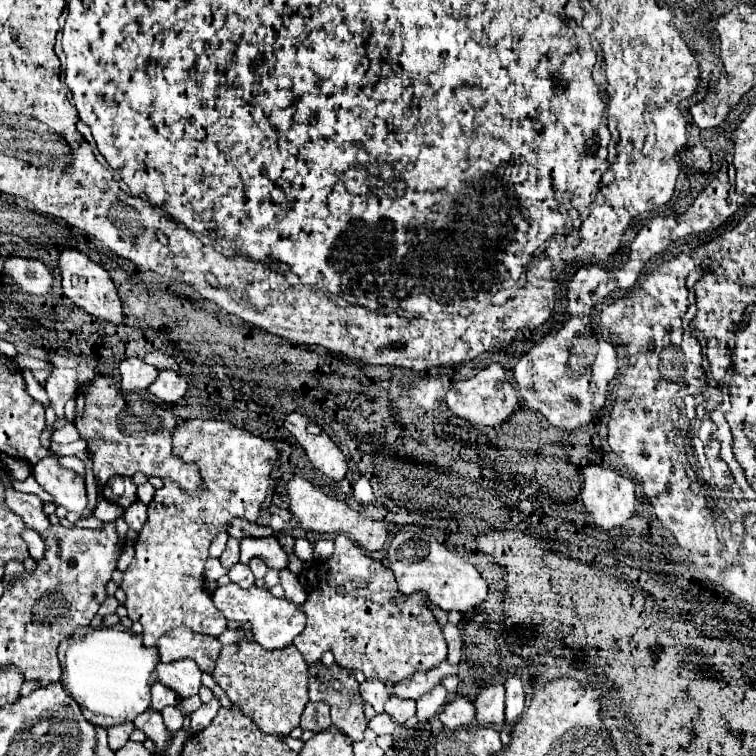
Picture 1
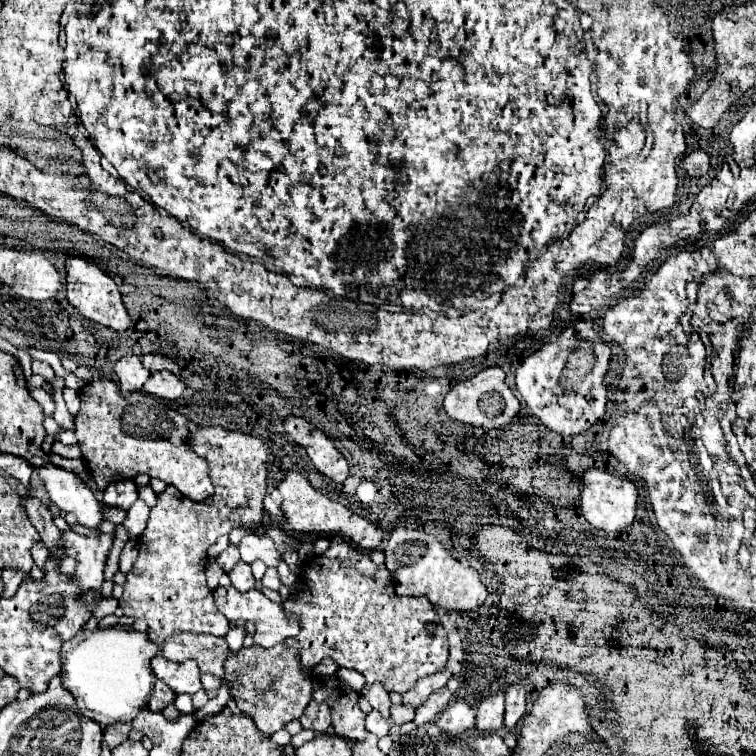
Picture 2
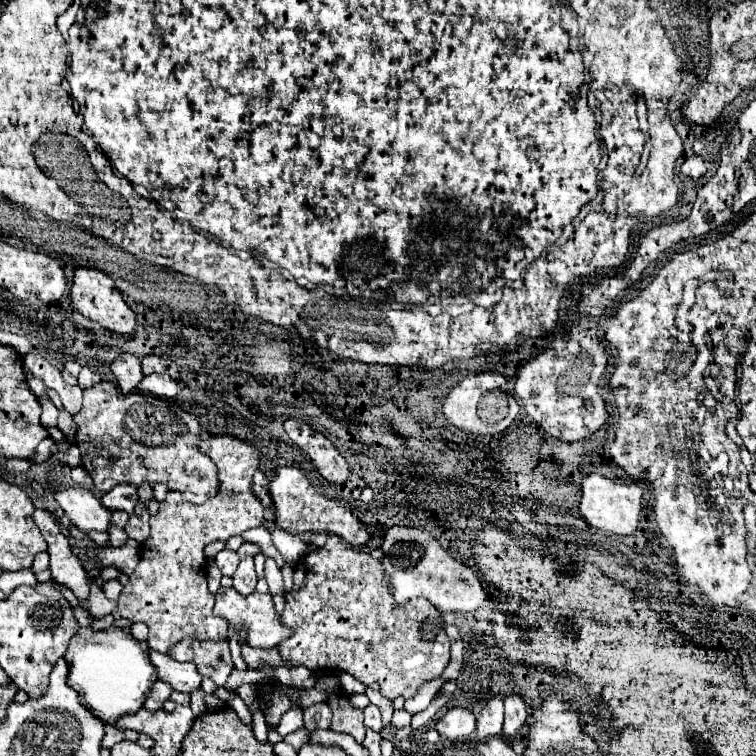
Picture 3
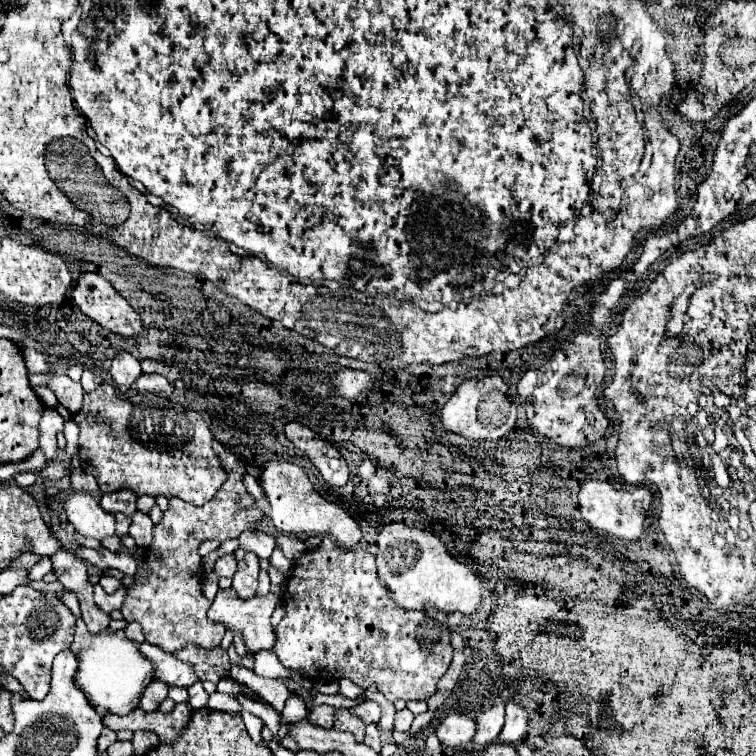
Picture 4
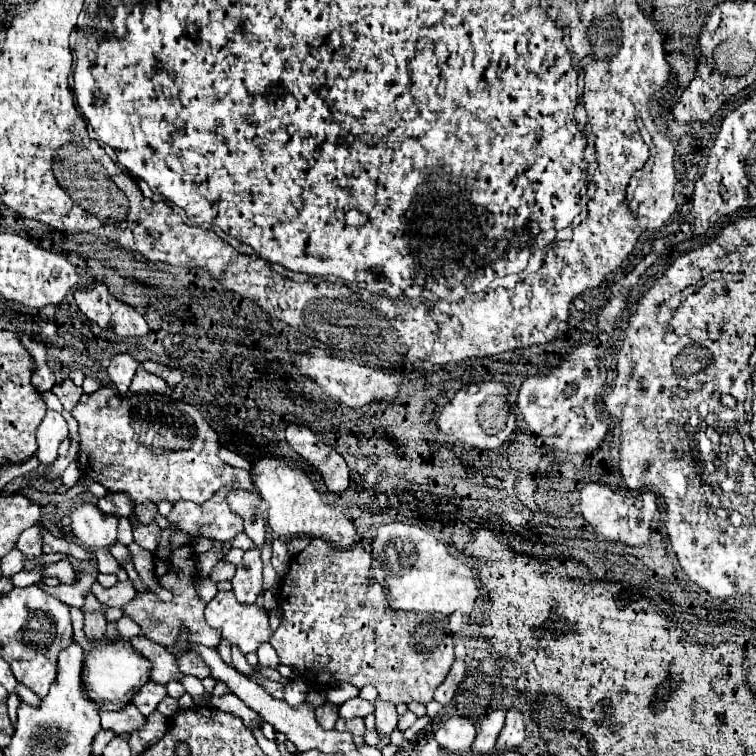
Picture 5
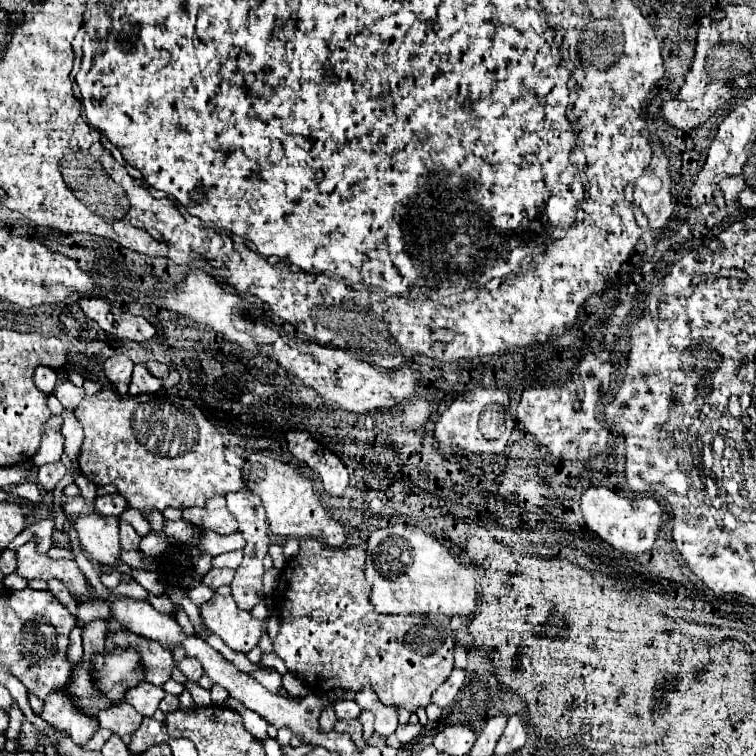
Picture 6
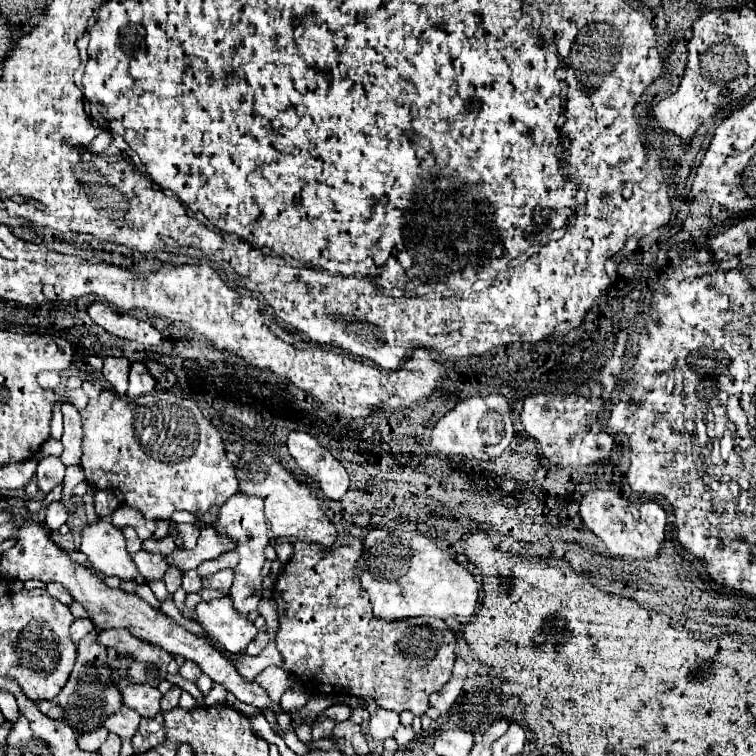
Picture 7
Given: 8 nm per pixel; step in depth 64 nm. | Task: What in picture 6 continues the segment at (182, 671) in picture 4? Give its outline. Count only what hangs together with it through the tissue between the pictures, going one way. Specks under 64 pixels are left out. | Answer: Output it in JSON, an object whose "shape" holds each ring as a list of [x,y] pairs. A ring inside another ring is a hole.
{"shape":[[[110,632],[110,640],[120,648],[136,648],[142,656],[142,664],[146,670],[146,682],[164,684],[170,680],[174,670],[172,652],[154,644],[154,640],[146,640],[144,636],[134,636],[132,632]]]}

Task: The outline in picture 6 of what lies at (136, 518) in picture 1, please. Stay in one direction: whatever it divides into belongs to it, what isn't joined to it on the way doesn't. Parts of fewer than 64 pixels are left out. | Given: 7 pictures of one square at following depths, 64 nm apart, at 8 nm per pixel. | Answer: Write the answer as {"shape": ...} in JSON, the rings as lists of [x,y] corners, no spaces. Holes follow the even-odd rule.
{"shape":[[[150,530],[146,536],[140,538],[140,550],[148,556],[160,556],[164,554],[164,534]]]}

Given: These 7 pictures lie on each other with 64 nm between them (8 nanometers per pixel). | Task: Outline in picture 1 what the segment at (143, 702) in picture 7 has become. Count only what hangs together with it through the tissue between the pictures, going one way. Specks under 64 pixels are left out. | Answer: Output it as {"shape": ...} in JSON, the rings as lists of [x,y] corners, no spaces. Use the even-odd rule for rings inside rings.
{"shape":[[[154,682],[152,684],[152,710],[162,710],[166,706],[178,706],[182,698],[178,694],[174,694],[170,688],[166,688],[164,684],[160,682]]]}

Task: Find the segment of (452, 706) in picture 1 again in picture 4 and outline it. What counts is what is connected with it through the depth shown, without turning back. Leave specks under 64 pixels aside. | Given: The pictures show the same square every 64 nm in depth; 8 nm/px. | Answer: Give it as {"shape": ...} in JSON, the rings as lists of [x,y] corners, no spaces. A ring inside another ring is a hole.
{"shape":[[[448,714],[442,724],[436,728],[440,742],[448,746],[462,746],[474,738],[476,722],[466,714]]]}

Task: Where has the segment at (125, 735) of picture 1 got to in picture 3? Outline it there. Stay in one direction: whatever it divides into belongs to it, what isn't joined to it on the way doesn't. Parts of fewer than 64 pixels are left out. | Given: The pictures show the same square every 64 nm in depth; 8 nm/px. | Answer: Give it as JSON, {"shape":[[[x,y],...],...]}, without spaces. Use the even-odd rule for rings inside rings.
{"shape":[[[106,726],[104,728],[104,740],[102,740],[104,748],[112,748],[114,744],[118,744],[122,740],[124,740],[124,730],[122,728],[116,728],[116,726]]]}

